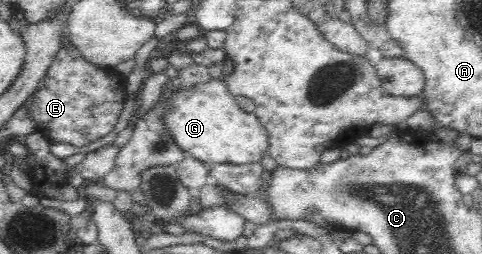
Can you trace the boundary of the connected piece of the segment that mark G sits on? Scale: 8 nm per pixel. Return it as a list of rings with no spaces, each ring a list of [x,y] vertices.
[[[229,58],[222,61],[221,77],[209,77],[203,83],[183,87],[163,97],[163,126],[169,130],[170,138],[185,155],[209,165],[213,163],[251,163],[260,161],[267,152],[268,138],[265,128],[254,112],[241,110],[236,98],[227,88],[226,79],[234,71]]]

